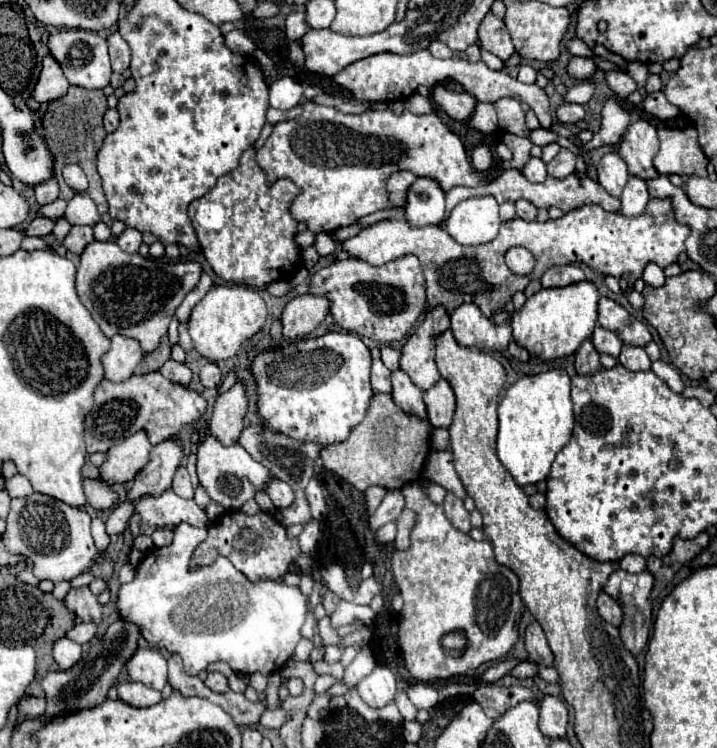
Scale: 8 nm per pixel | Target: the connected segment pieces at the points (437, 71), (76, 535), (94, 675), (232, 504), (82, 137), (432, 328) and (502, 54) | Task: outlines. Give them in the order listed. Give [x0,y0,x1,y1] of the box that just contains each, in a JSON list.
[[334,50,552,130],[2,492,100,582],[42,620,140,718],[198,436,274,510],[42,86,108,214],[400,310,450,390],[478,12,514,60]]

